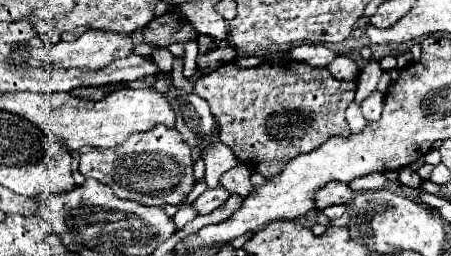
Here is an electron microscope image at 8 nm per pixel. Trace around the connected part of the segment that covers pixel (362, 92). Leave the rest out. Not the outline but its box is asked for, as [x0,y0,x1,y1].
[356,59,382,105]

